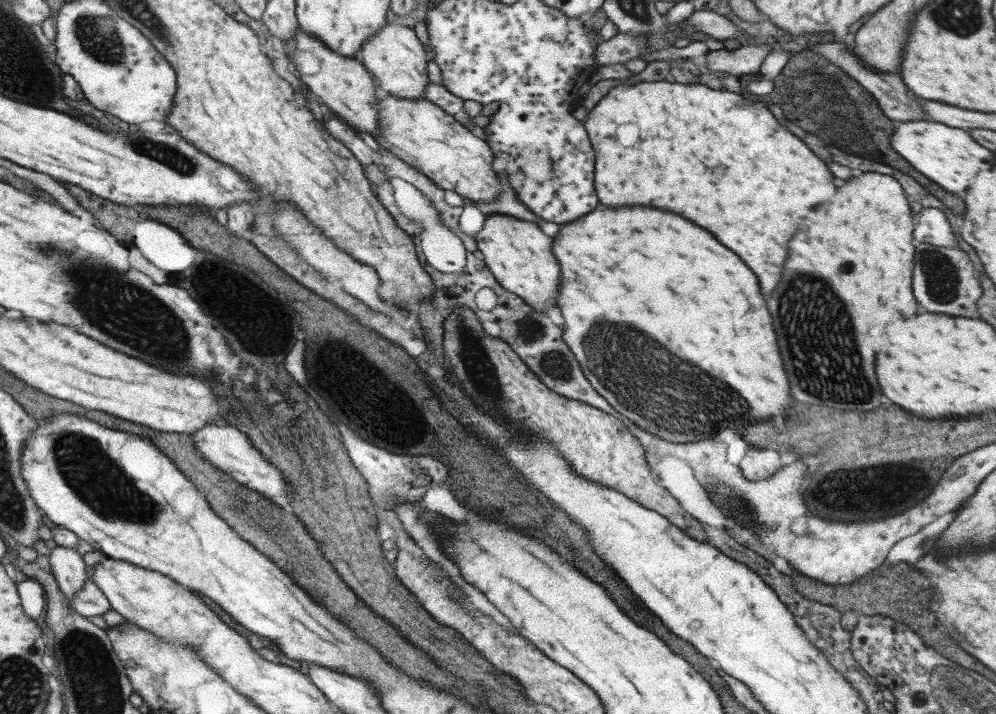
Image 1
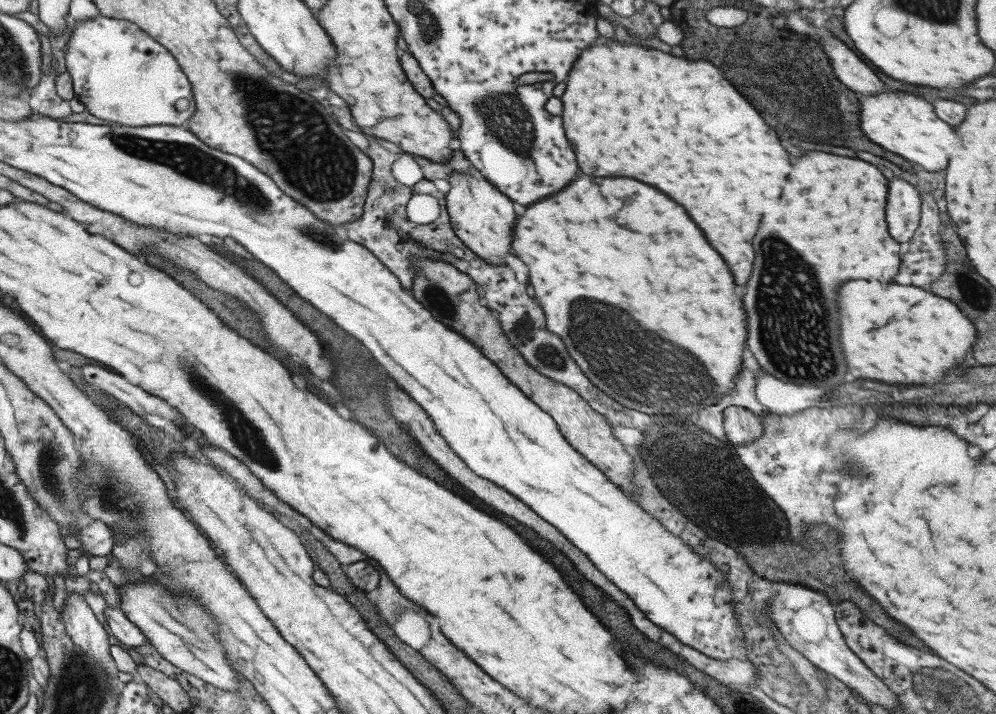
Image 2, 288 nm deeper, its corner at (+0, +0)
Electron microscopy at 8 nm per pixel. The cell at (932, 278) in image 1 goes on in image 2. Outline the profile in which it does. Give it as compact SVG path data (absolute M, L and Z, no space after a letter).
M917 188L919 198L921 198L921 218L919 218L919 228L915 230L913 238L907 244L907 252L901 256L901 262L907 266L909 270L909 284L923 288L923 292L931 294L931 282L939 280L943 274L943 264L945 264L945 252L943 252L943 244L941 244L941 218L939 218L939 206L935 202L935 198Z

